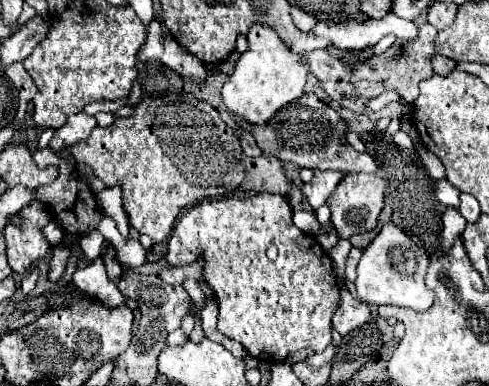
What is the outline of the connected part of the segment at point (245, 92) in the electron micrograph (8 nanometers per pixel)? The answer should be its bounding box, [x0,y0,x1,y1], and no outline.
[221,25,307,125]

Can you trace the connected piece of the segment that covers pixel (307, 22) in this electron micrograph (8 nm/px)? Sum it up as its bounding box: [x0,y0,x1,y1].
[291,5,317,31]

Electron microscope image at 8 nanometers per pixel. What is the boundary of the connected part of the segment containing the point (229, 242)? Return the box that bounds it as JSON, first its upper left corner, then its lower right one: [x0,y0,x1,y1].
[165,193,339,361]

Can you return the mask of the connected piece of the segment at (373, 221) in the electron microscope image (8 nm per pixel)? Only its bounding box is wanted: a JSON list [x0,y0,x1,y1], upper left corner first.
[327,173,387,239]

